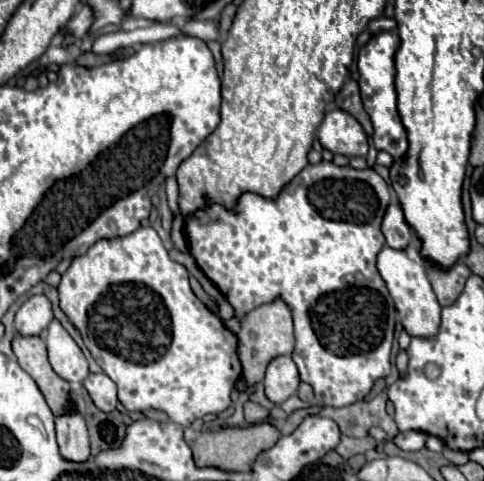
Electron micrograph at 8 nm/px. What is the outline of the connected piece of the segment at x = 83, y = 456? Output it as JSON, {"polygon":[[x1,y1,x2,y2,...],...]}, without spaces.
{"polygon":[[80,413,62,415,56,419,56,441,60,447,60,455,66,461,84,463,90,459,88,427]]}

